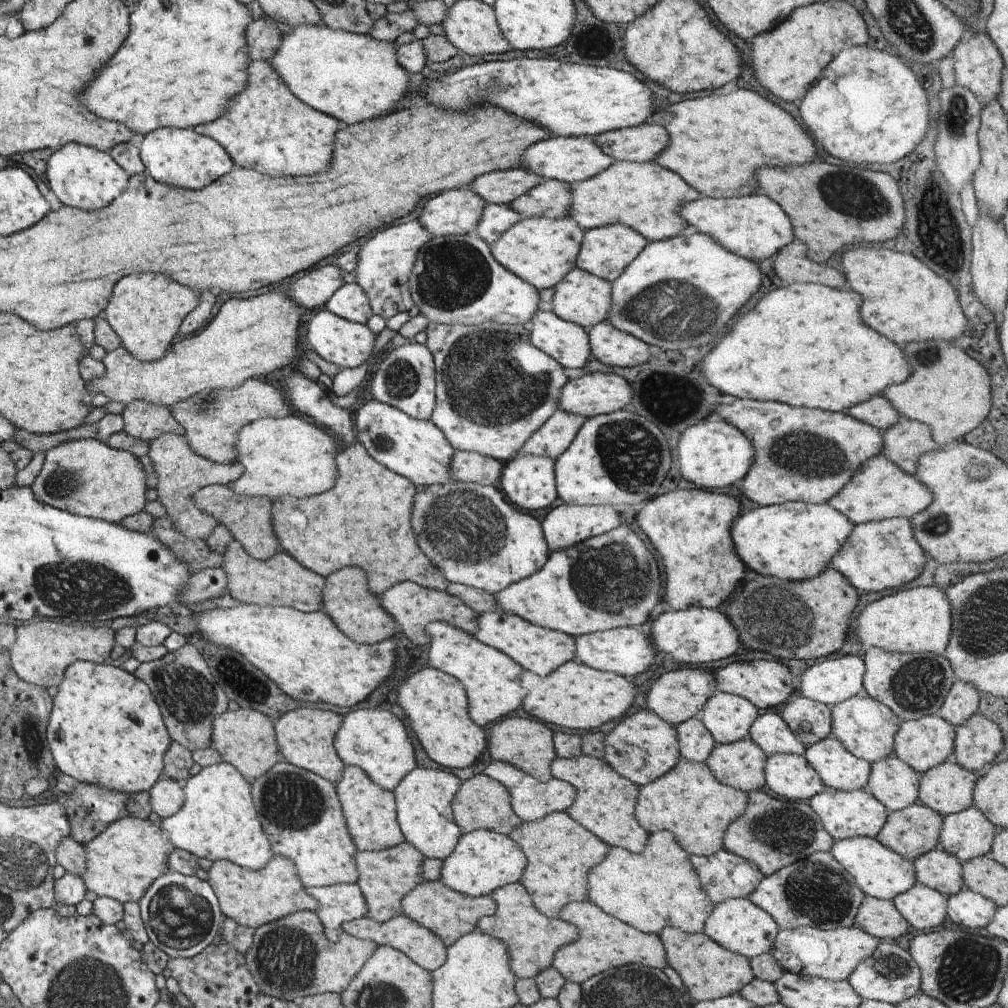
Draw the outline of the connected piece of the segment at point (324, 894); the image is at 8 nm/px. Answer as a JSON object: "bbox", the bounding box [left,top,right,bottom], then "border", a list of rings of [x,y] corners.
{"bbox":[306,883,369,943],"border":[[[356,883],[309,887],[306,892],[319,902],[316,912],[327,937],[333,943],[338,942],[339,936],[344,932],[345,922],[366,917],[369,913],[360,887]]]}

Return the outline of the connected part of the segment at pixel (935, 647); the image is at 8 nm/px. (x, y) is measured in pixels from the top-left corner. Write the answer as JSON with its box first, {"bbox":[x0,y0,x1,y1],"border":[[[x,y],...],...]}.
{"bbox":[857,585,952,655],"border":[[[933,585],[900,590],[868,604],[857,623],[858,638],[865,650],[880,647],[890,652],[944,655],[952,630],[950,599]]]}

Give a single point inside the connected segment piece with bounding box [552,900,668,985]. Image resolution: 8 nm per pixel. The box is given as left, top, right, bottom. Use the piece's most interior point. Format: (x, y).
(604, 942)

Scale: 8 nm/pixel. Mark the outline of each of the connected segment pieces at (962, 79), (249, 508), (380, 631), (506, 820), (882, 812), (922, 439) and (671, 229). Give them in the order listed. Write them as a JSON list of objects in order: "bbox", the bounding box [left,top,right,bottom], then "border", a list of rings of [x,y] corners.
[{"bbox":[952,31,1005,104],"border":[[[976,31],[971,40],[967,43],[957,44],[953,48],[952,59],[955,72],[955,84],[964,88],[969,88],[982,102],[988,104],[994,99],[997,100],[1001,89],[1001,71],[1005,64],[1002,55],[986,32]]]},{"bbox":[195,485,283,561],"border":[[[210,485],[195,493],[195,503],[209,512],[220,524],[225,524],[240,541],[251,557],[267,561],[283,552],[277,534],[274,534],[274,500],[267,496],[242,495],[235,493],[228,485]]]},{"bbox":[322,568,399,644],"border":[[[342,568],[326,578],[322,610],[334,619],[342,632],[362,644],[378,644],[392,639],[399,631],[394,617],[383,607],[379,595],[374,595],[369,589],[369,578],[362,568]]]},{"bbox":[453,773,524,835],"border":[[[486,773],[475,775],[462,782],[462,786],[453,800],[453,811],[456,824],[463,833],[469,833],[476,829],[488,829],[509,835],[524,822],[512,808],[508,789]]]},{"bbox":[808,787,890,839],"border":[[[832,787],[813,796],[808,804],[819,816],[824,828],[835,838],[851,839],[854,837],[877,837],[887,824],[890,812],[875,796],[863,789],[855,791],[839,791]]]},{"bbox":[881,416,942,475],"border":[[[906,416],[883,432],[883,441],[881,454],[911,475],[917,473],[918,461],[923,454],[942,449],[933,439],[929,424]]]},{"bbox":[569,161,702,241],"border":[[[614,161],[606,170],[588,180],[571,183],[573,203],[569,212],[570,218],[576,220],[585,230],[622,223],[643,234],[649,241],[672,239],[689,232],[690,224],[686,223],[679,213],[681,206],[702,197],[693,186],[690,186],[678,173],[660,166],[656,161],[637,163]]]}]

